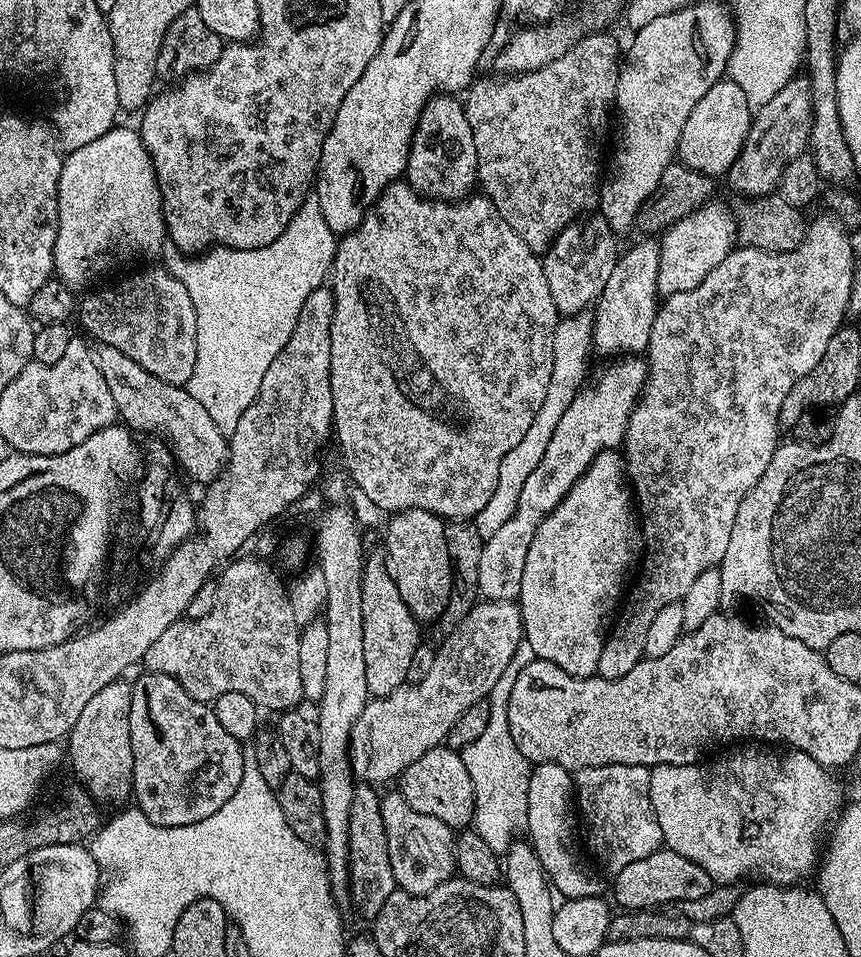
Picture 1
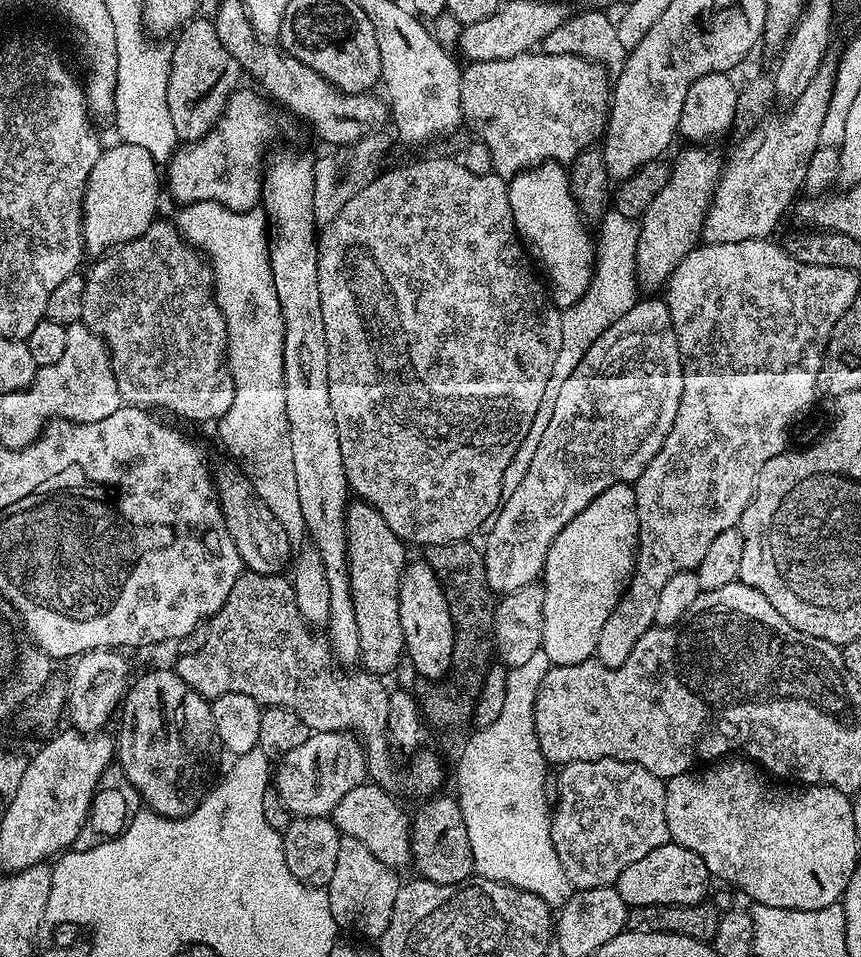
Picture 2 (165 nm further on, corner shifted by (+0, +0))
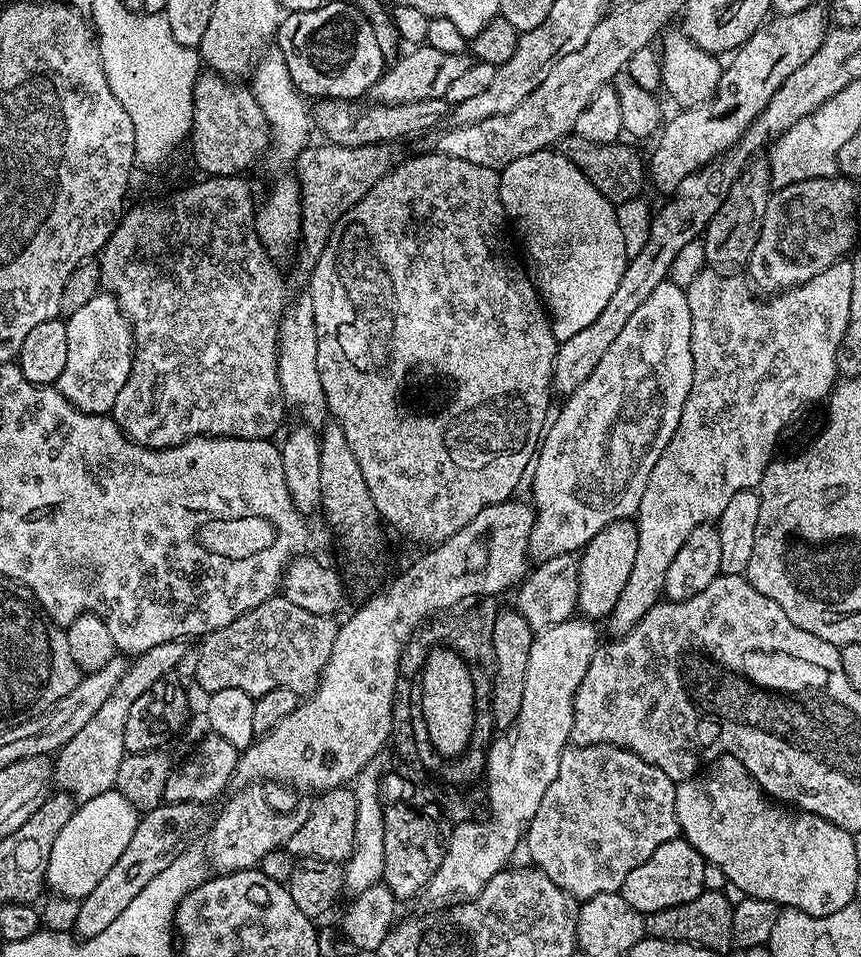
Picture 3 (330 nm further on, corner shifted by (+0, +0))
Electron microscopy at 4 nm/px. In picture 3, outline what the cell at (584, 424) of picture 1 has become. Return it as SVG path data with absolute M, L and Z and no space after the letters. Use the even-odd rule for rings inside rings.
M665 282L662 286L658 286L658 290L654 290L654 294L650 294L650 298L646 298L646 302L642 302L642 306L638 306L638 310L634 310L634 314L630 314L630 322L626 322L626 326L622 326L622 334L618 334L618 338L614 338L610 350L606 350L606 354L602 354L602 362L598 362L598 366L594 366L594 374L590 374L590 378L586 378L586 382L582 382L582 386L578 386L578 390L567 395L565 400L568 401L561 406L556 421L554 421L554 416L551 423L547 425L538 449L538 455L534 460L530 491L530 503L536 513L536 521L528 539L528 554L533 561L539 562L558 558L562 554L579 553L588 545L590 538L594 538L594 534L598 534L603 528L610 526L610 522L632 520L635 517L636 511L640 509L642 494L646 490L646 482L650 482L650 470L654 470L654 466L666 450L670 438L674 438L674 430L678 430L678 422L682 422L682 406L686 406L686 398L690 394L693 374L691 316L687 294L683 287Z

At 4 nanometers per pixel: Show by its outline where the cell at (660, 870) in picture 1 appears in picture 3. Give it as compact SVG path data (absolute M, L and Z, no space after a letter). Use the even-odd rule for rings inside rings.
M677 838L670 842L662 842L642 866L630 870L626 882L622 882L619 894L634 906L634 910L642 913L654 910L666 910L666 906L678 906L682 902L690 902L690 898L698 898L698 894L705 892L703 884L704 857L690 846L690 842L683 838Z

